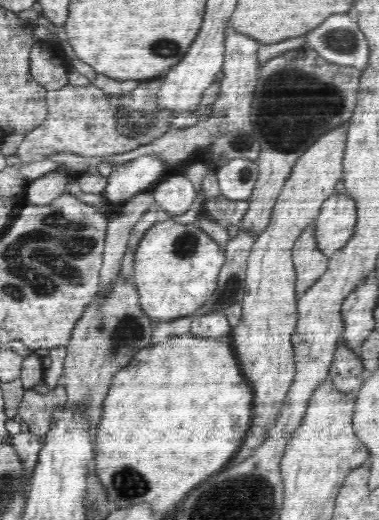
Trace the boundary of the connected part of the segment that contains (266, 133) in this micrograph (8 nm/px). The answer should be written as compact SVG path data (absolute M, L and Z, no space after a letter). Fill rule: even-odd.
M307 46L274 56L260 68L250 114L250 125L261 148L260 154L256 158L259 176L252 195L248 198L249 208L241 220L242 228L246 232L256 234L257 237L265 232L280 190L284 187L285 181L291 175L292 168L300 156L304 155L327 131L347 125L355 106L357 106L361 76L362 72L357 68L332 64L321 57L316 50Z

